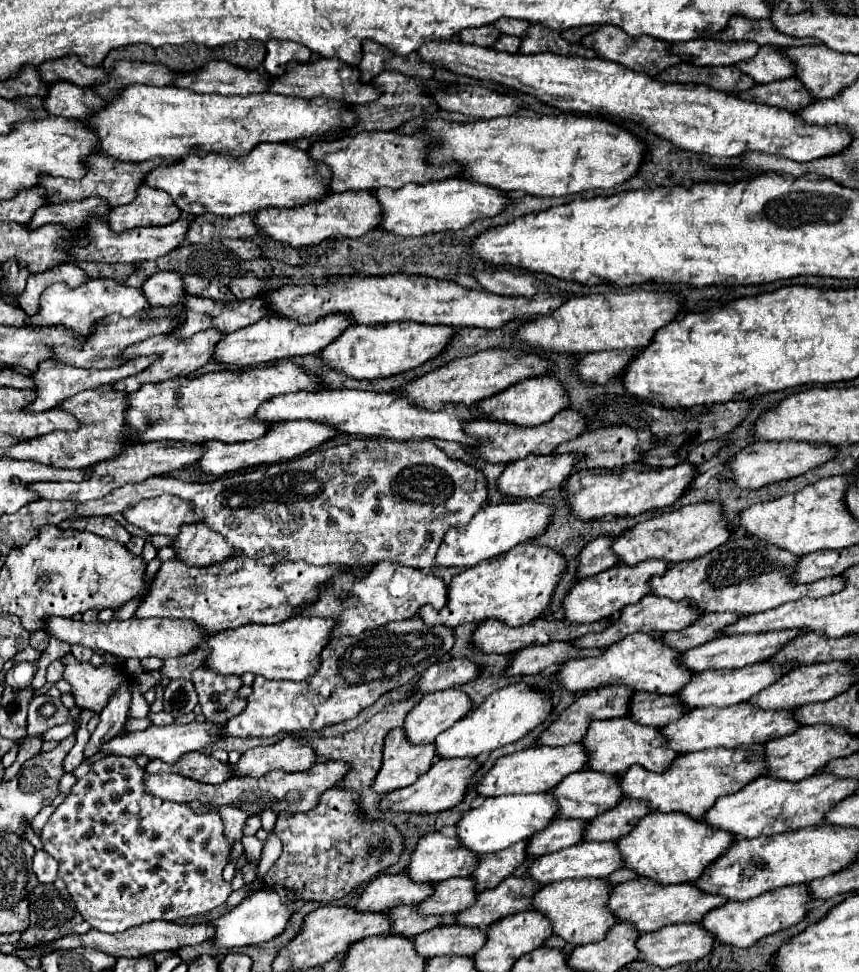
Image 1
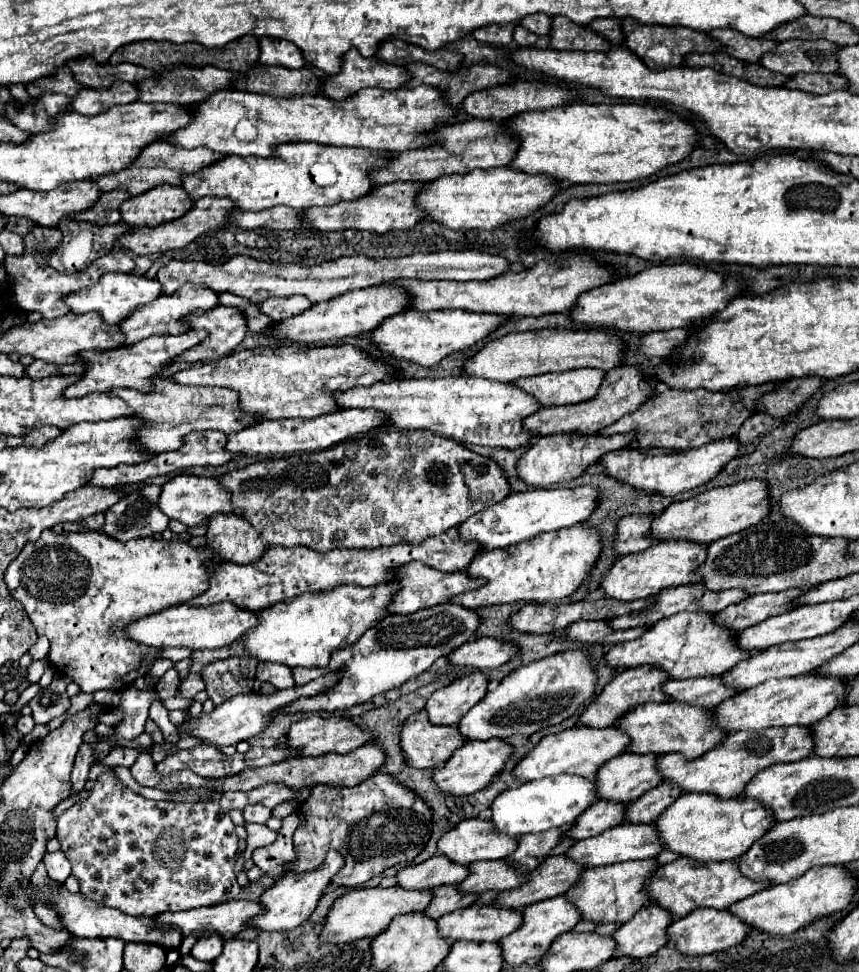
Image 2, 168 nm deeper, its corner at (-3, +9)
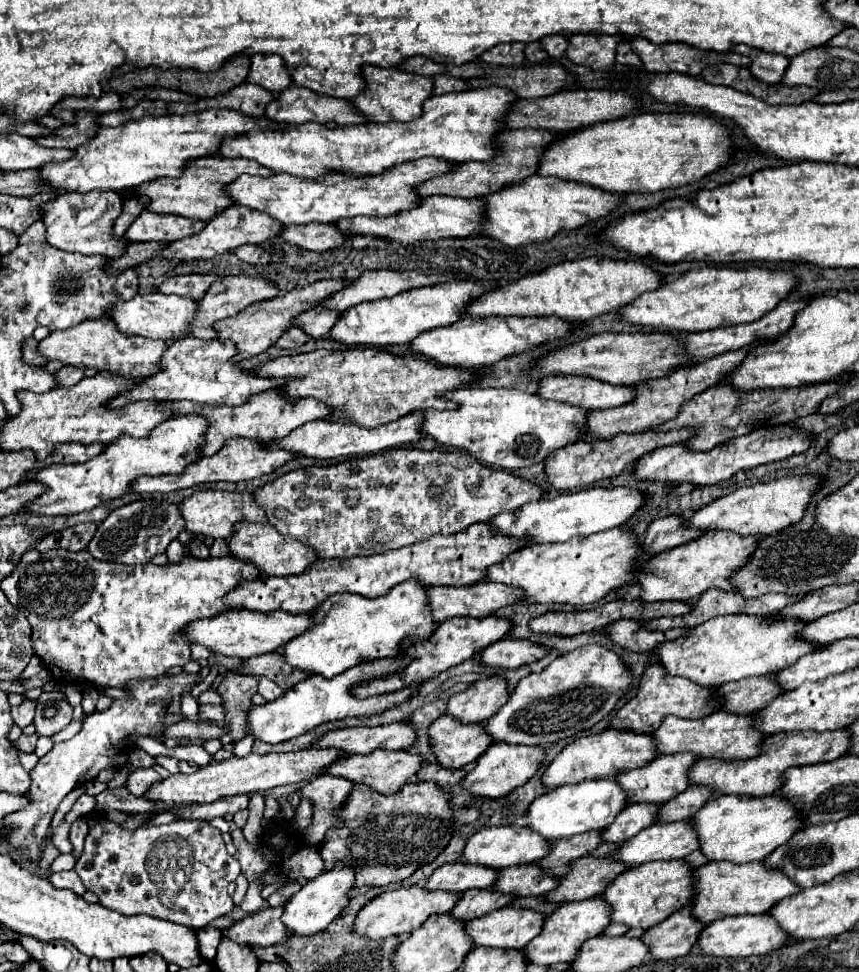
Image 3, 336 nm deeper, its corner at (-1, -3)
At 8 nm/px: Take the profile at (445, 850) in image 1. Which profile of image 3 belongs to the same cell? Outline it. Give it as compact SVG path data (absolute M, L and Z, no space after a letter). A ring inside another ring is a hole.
M483 827L475 835L469 837L465 849L463 849L463 863L467 865L481 865L491 869L503 869L511 865L525 865L533 863L539 857L547 855L549 841L543 841L541 837L535 837L535 833L527 833L525 827Z

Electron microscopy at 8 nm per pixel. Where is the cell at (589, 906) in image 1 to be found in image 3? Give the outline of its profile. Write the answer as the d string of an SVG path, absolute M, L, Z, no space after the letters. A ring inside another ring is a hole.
M683 859L655 861L655 863L651 861L623 871L607 885L605 893L601 895L611 907L611 921L627 927L641 927L641 929L649 929L651 925L661 923L671 913L675 913L677 909L689 903L693 895L691 873L693 869ZM661 903L663 903L663 917L661 917Z

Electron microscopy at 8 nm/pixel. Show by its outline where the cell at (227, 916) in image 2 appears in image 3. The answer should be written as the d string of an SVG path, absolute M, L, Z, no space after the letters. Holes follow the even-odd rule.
M267 907L259 913L247 915L223 929L223 937L241 945L277 945L281 943L281 933L287 933L281 923L281 913L281 907Z

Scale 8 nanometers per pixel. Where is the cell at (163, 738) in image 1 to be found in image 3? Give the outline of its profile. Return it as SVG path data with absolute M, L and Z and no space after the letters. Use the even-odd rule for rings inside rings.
M379 659L379 661L359 663L359 665L343 671L343 673L339 673L333 679L313 675L313 677L297 683L289 691L285 691L285 695L281 695L275 701L267 701L265 705L251 705L251 709L245 715L245 719L247 719L247 735L251 735L255 741L263 741L263 743L283 743L283 741L299 737L299 735L307 733L309 729L313 729L313 727L317 727L321 723L333 721L333 719L375 715L375 713L381 713L385 709L391 709L393 705L407 701L411 697L411 693L417 689L417 685L411 685L411 687L395 691L395 693L369 697L369 699L363 699L363 701L351 695L351 685L367 681L367 679L391 675L397 669L403 669L405 665L407 665L407 659Z

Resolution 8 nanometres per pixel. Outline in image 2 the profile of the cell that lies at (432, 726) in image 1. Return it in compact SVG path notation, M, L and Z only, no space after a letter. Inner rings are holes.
M473 671L465 677L455 679L451 685L437 689L425 709L429 713L429 721L435 725L457 725L463 715L469 713L487 693L489 677L483 671Z

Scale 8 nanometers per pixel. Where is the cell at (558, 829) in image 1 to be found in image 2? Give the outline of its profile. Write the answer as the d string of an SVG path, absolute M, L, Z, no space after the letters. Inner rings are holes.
M597 801L583 815L579 815L573 829L567 831L567 837L581 835L581 837L573 837L573 839L587 839L587 837L599 835L605 829L617 827L625 819L625 809L627 809L627 805L617 805L617 801L613 801L613 803Z

